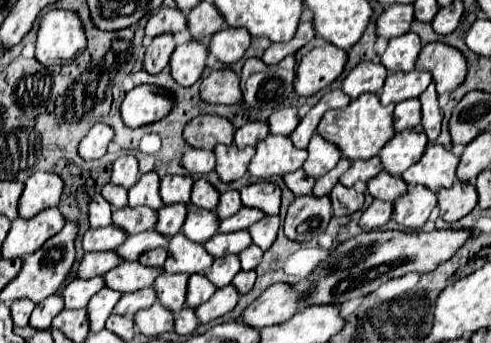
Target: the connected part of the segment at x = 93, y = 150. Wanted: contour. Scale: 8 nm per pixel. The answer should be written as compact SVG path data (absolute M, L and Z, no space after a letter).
M96 123L88 133L86 137L80 141L80 155L84 159L100 159L106 155L106 149L108 149L108 143L112 141L114 137L114 129L106 123Z

